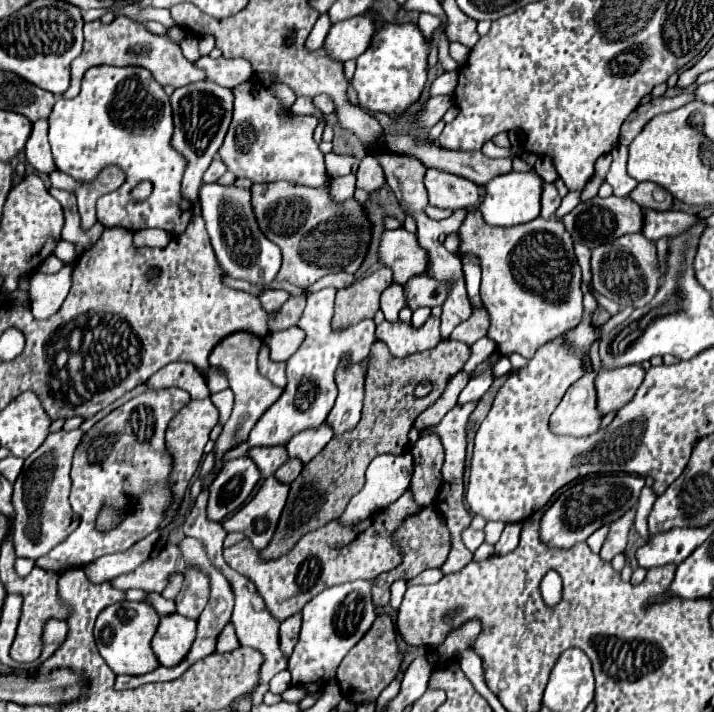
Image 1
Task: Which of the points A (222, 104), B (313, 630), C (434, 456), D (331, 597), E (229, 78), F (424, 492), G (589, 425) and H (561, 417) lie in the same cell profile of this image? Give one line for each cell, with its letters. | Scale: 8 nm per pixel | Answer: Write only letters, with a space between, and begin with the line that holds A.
A
B D
C F
E
G H

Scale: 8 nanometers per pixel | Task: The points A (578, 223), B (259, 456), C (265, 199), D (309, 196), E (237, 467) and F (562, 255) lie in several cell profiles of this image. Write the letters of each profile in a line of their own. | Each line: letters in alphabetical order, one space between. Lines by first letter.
A
B
C D
E
F

